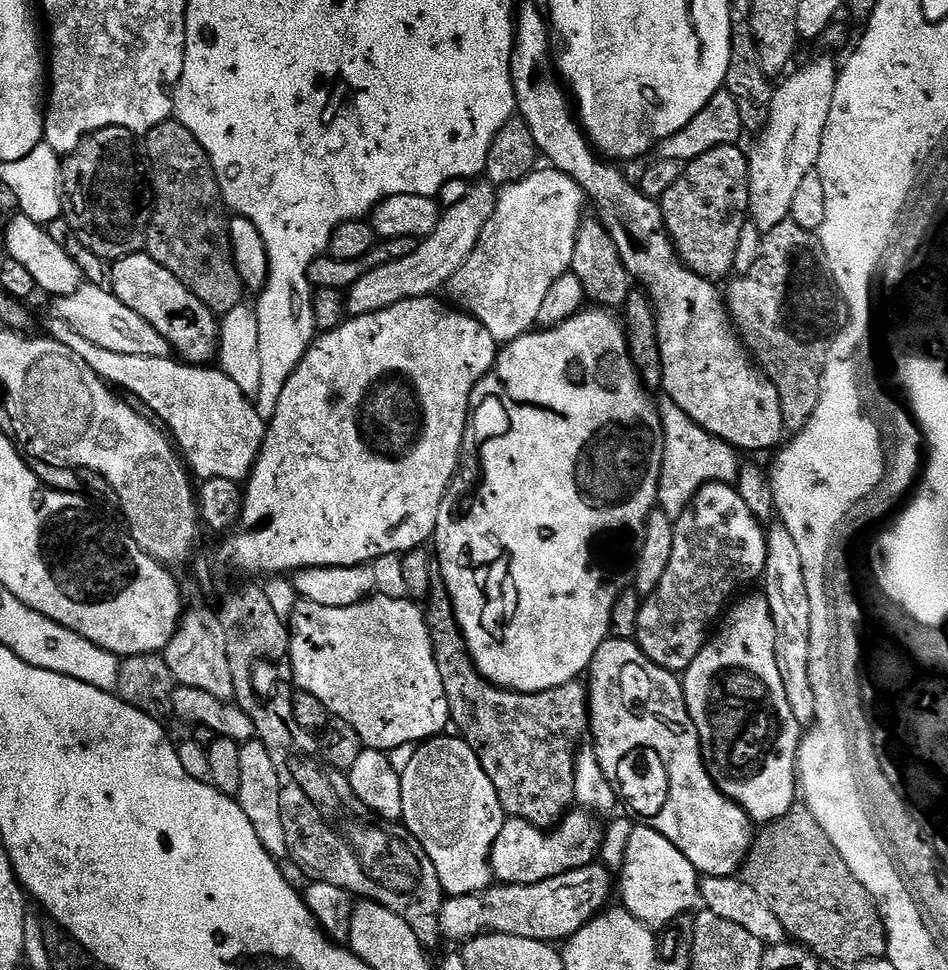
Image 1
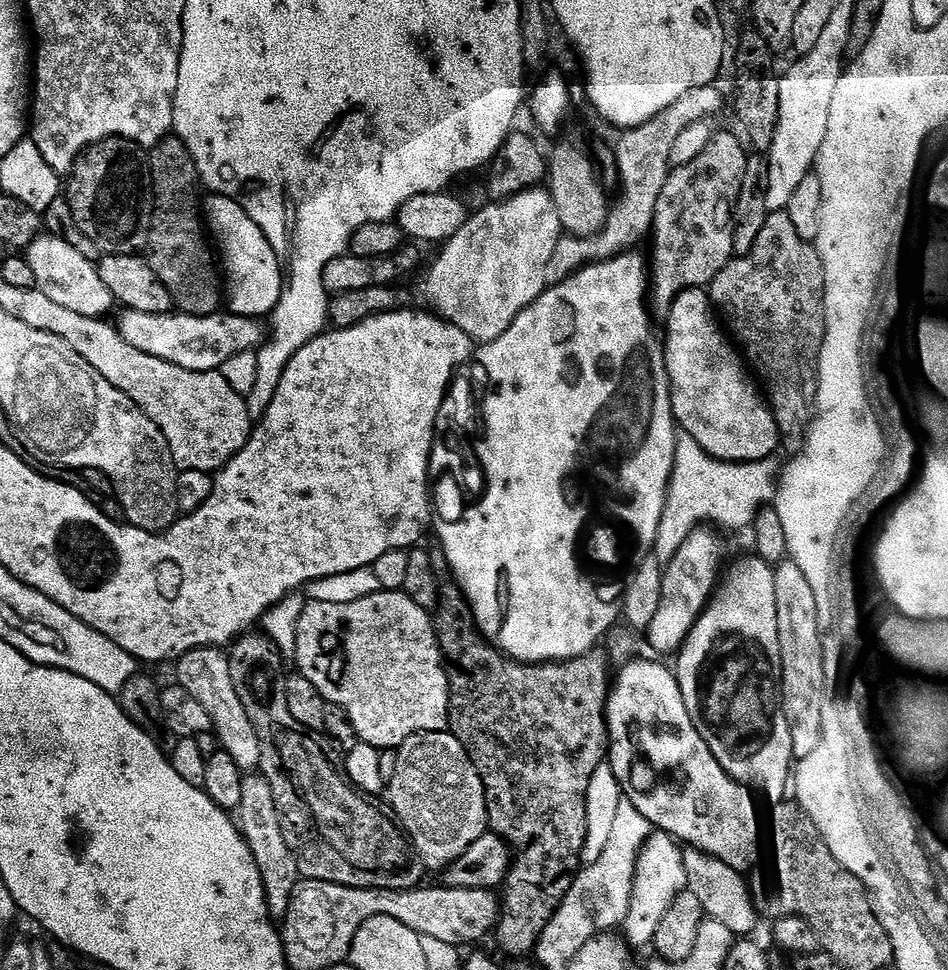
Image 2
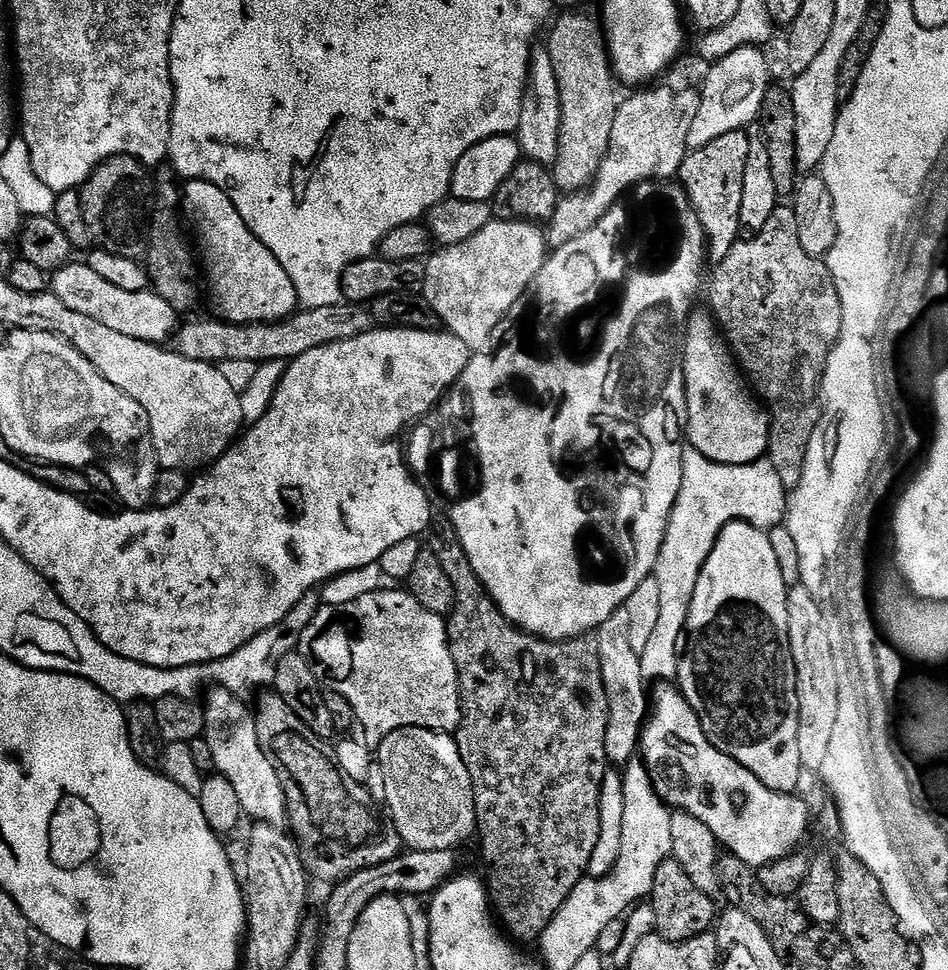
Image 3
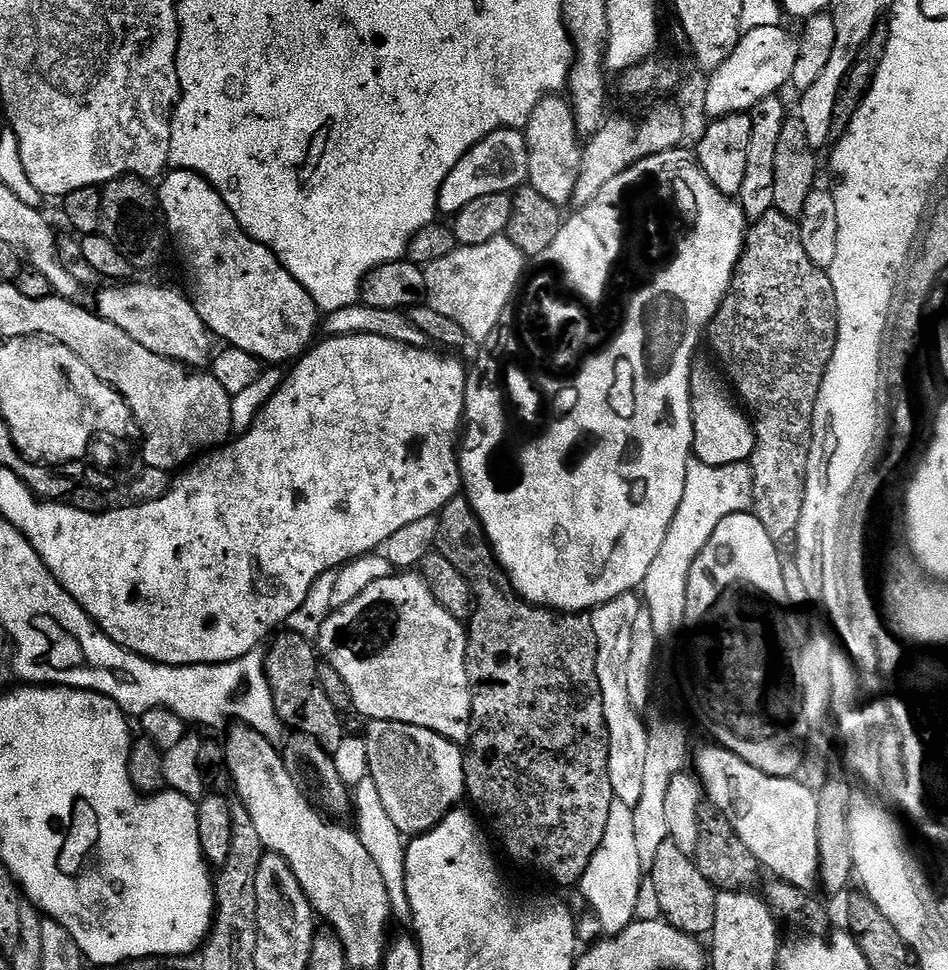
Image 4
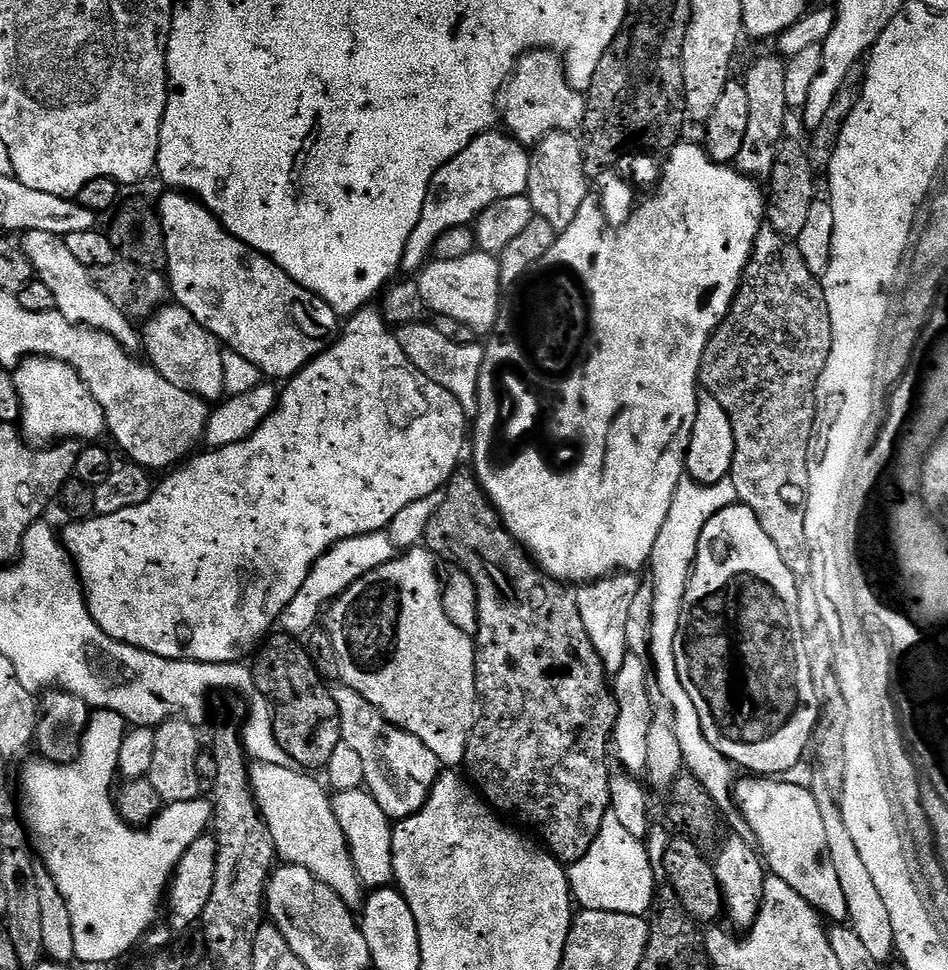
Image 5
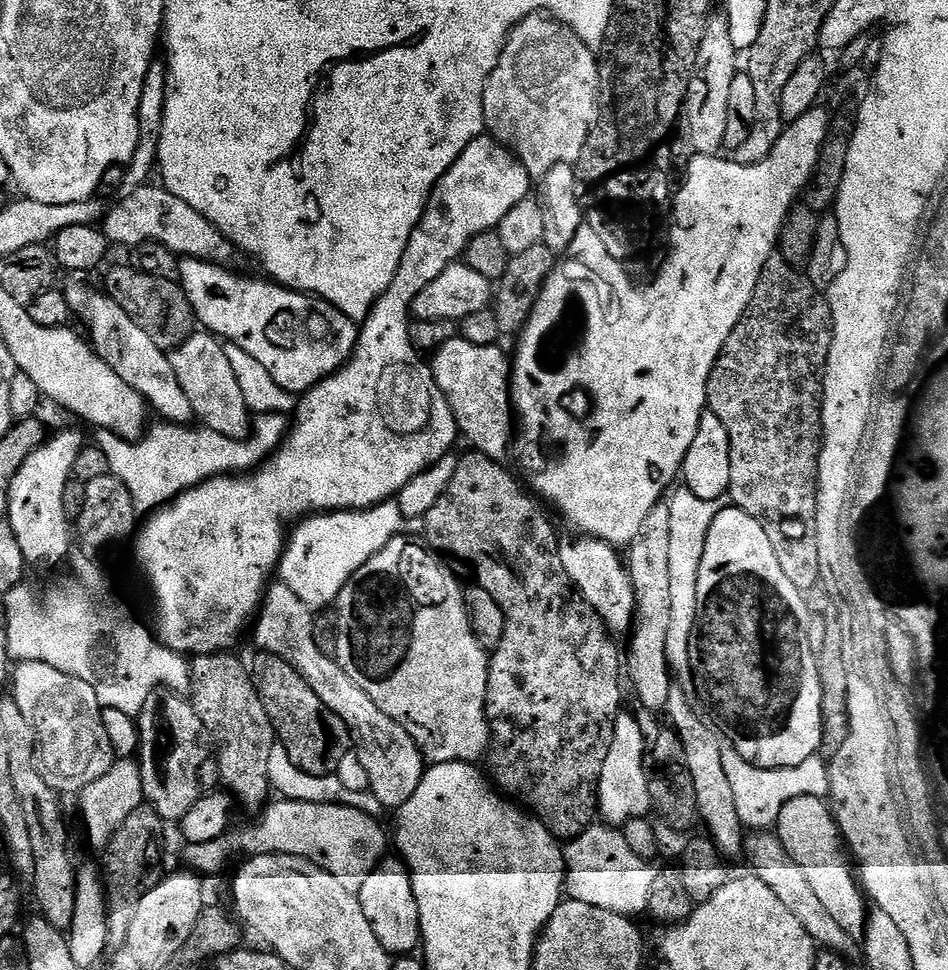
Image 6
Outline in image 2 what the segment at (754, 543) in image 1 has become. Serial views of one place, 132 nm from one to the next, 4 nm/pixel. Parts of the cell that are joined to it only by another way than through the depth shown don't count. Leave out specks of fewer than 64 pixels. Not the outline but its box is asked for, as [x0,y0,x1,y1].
[646,526,724,653]

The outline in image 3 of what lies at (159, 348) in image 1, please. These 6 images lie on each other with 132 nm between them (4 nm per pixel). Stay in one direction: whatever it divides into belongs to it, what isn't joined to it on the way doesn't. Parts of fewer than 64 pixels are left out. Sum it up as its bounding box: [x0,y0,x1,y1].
[175,302,374,366]

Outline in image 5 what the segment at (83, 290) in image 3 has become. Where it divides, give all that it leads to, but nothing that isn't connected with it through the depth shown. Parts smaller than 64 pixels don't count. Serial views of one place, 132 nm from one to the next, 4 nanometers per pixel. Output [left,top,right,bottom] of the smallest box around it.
[142,306,226,402]

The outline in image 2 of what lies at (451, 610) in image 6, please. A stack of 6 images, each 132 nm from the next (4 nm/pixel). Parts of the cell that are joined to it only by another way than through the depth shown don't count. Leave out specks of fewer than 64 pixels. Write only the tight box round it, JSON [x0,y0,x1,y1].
[294,591,449,750]

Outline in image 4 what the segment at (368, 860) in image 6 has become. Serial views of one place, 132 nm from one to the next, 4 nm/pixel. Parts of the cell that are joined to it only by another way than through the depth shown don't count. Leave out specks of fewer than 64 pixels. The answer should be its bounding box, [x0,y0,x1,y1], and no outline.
[354,777,412,924]

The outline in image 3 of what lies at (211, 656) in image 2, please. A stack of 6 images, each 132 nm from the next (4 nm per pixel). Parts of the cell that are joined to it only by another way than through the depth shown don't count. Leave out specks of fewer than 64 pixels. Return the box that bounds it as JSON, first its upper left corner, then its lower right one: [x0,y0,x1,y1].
[202,687,288,829]

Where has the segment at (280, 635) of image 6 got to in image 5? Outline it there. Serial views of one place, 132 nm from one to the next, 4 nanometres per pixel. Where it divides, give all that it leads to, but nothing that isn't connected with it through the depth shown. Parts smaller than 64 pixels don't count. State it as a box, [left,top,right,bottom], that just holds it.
[332,686,442,822]

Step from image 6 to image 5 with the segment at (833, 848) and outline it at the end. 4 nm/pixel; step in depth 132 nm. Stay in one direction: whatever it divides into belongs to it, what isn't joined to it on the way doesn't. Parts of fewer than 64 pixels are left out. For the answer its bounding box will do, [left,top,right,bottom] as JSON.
[735,778,848,922]

